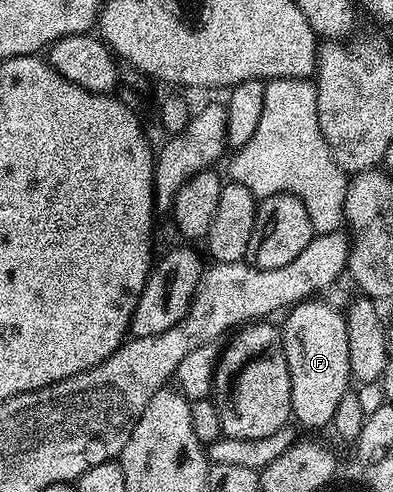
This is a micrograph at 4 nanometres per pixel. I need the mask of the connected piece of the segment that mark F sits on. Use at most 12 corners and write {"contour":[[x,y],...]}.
{"contour":[[312,297],[281,323],[291,413],[326,428],[353,383],[344,314]]}

